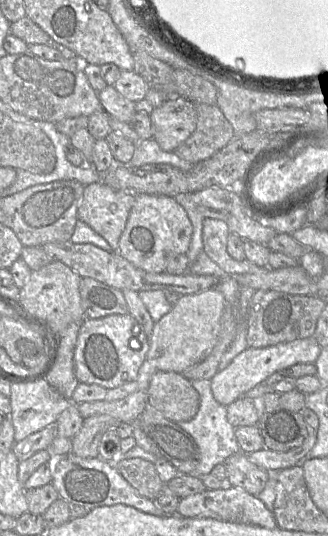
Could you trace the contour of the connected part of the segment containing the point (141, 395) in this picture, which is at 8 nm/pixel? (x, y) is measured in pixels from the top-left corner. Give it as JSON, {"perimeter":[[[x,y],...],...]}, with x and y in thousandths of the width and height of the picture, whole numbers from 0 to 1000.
{"perimeter":[[[418,729],[363,746],[323,748],[317,744],[232,756],[253,782],[320,772],[372,789],[402,789],[433,771],[448,748],[448,729]]]}

